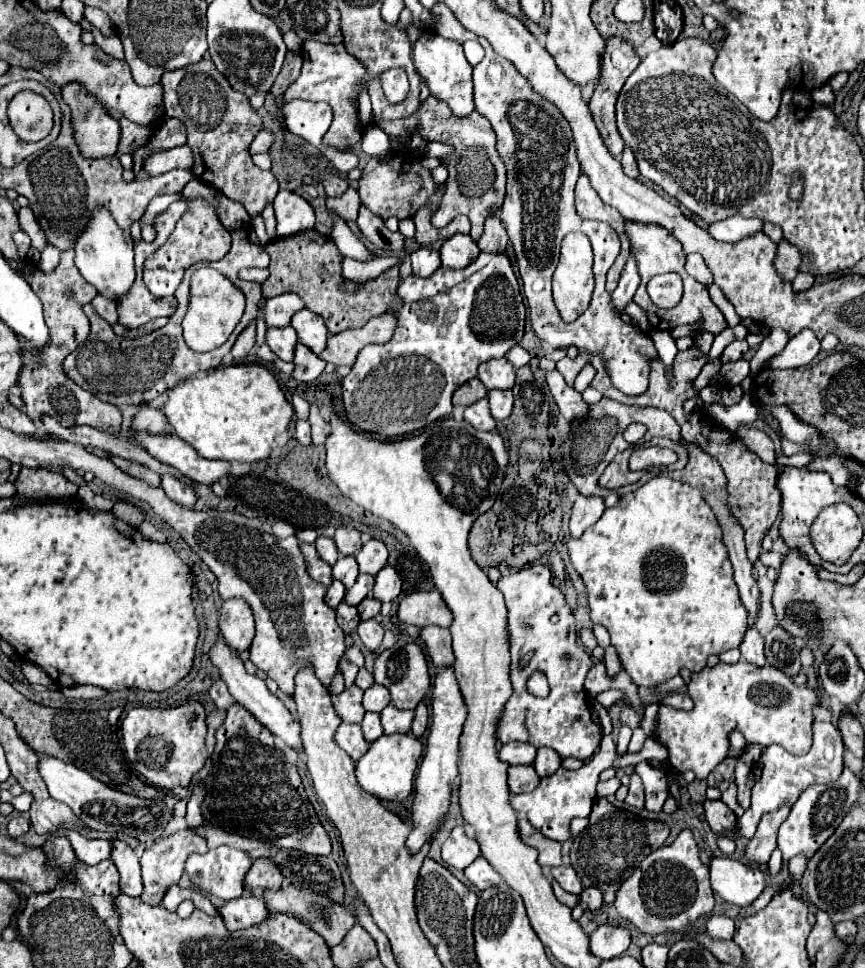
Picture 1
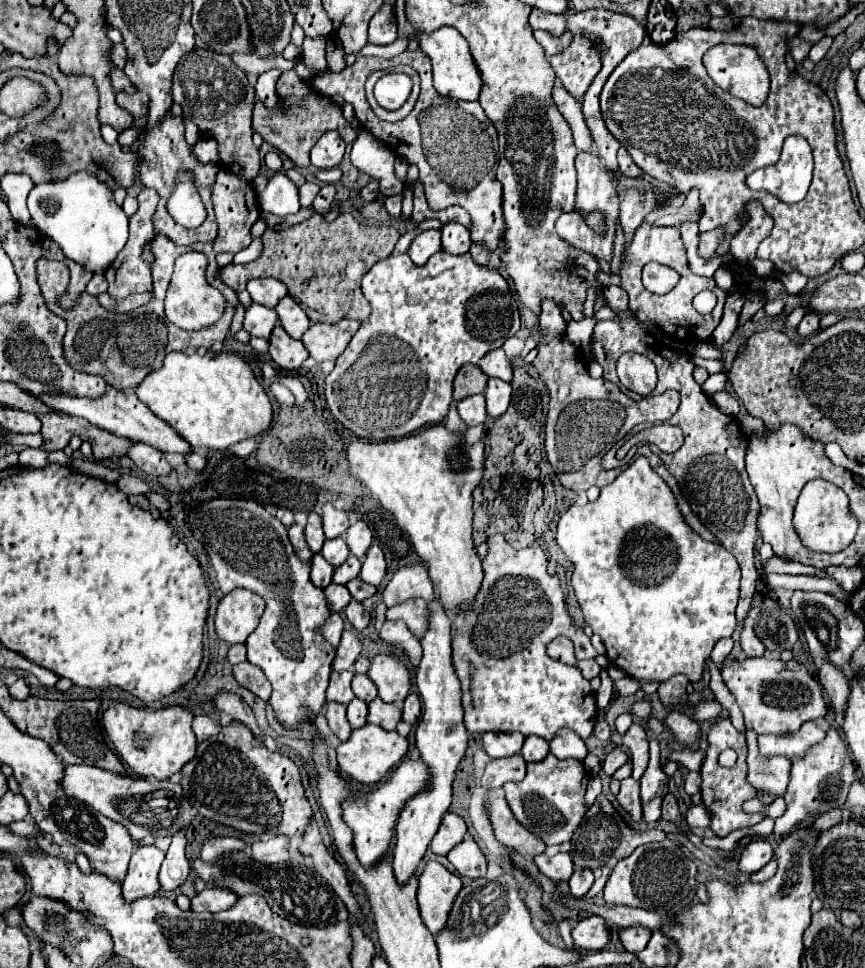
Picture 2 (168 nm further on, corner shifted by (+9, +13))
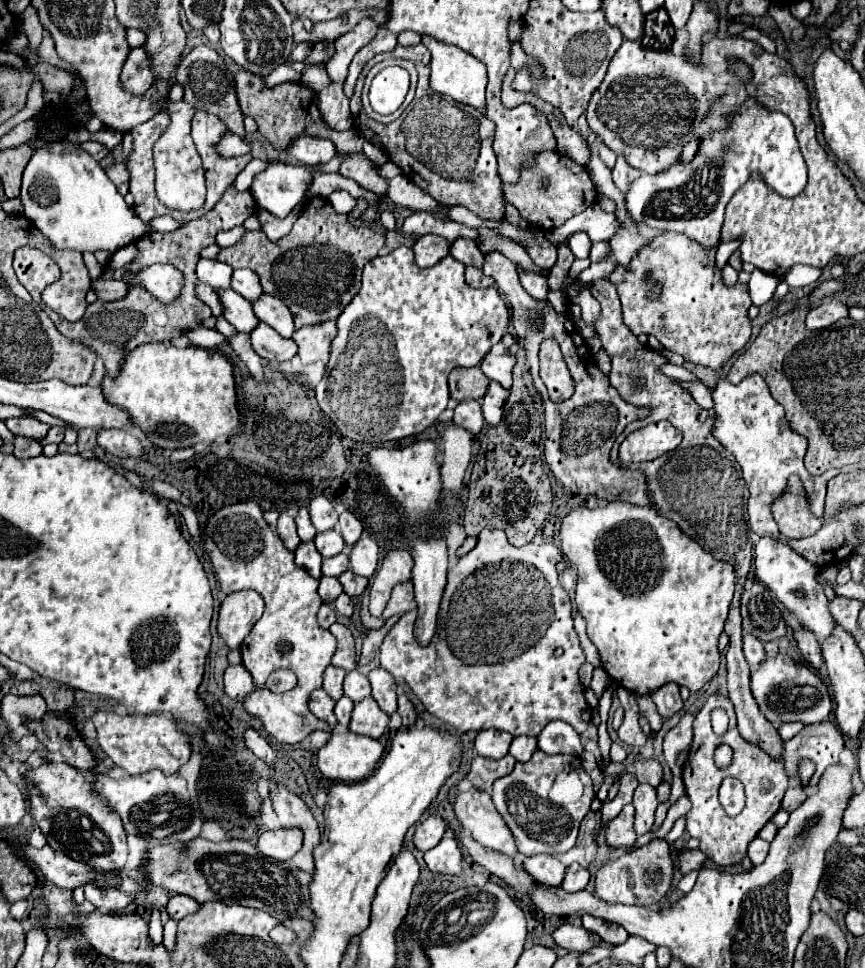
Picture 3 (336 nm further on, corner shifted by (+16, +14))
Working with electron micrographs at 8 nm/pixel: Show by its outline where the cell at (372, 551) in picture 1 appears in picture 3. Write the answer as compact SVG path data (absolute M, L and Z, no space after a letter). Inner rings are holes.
M344 511L344 513L338 517L336 529L338 529L340 535L344 537L346 547L352 547L352 545L360 539L360 535L362 535L362 523L360 523L350 511Z

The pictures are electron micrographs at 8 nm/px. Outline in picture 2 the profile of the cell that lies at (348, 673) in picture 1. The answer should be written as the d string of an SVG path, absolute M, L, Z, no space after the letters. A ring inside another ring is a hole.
M331 614L327 618L327 624L323 626L323 636L329 640L331 646L339 646L343 634L343 618L339 614Z

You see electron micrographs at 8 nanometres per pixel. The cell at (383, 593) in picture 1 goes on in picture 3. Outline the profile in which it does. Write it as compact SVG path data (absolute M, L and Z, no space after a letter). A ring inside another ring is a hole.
M362 537L350 549L350 571L362 577L372 577L378 565L378 545L372 537Z

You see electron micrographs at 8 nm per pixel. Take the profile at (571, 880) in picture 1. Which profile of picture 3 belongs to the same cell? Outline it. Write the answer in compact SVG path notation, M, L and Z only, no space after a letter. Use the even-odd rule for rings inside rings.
M536 855L524 859L526 871L544 885L560 885L566 873L566 867L554 855Z

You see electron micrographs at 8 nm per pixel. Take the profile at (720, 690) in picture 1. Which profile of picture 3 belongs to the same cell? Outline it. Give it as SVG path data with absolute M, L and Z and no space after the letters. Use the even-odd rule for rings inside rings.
M778 653L776 657L768 657L764 661L764 665L760 665L760 669L752 671L752 693L756 703L760 705L760 711L768 717L768 721L772 723L786 723L786 721L800 721L800 723L820 723L826 721L832 713L832 699L828 693L826 683L820 679L818 671L806 665L798 665L790 655L782 655Z

